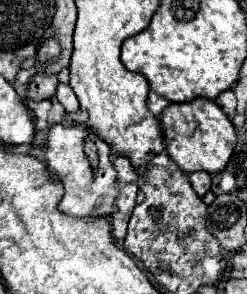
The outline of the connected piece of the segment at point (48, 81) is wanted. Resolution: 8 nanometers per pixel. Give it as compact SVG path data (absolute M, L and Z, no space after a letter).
M39 72L35 74L29 84L27 84L27 98L33 100L33 102L41 102L41 100L47 100L55 94L55 88L57 88L59 80L55 74L47 74L47 72Z

